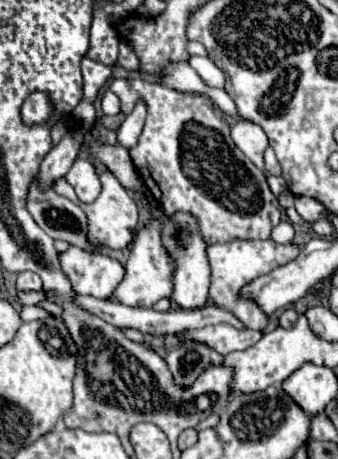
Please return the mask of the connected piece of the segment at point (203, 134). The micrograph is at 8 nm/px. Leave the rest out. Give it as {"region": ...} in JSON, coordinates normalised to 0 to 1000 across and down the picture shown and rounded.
{"region":[[[420,170],[325,174],[320,192],[355,214],[367,248],[408,214],[432,218],[432,270],[385,340],[491,466],[544,458],[586,471],[615,532],[799,519],[805,497],[834,475],[822,431],[799,418],[775,370],[686,314],[675,266],[621,214],[521,200]]]}

